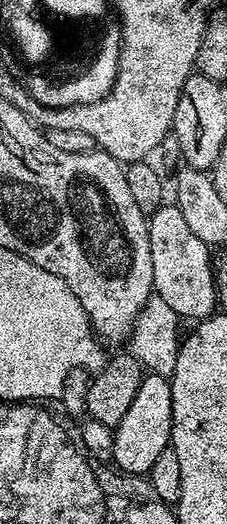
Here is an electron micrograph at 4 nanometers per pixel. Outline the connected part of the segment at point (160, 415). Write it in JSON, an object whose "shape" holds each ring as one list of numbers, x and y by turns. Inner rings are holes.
{"shape":[[146,374,135,401,131,401,131,409,127,409,123,421,113,431,112,466,126,475,148,476,159,453,171,446,172,437,171,382,164,375]]}

